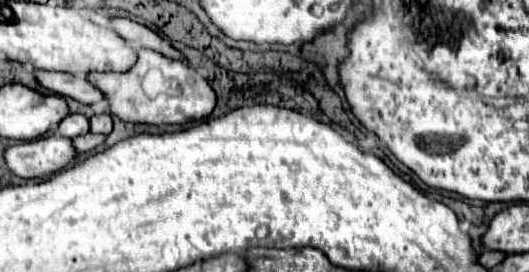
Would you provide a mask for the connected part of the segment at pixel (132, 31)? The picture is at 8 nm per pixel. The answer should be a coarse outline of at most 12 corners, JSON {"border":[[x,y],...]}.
{"border":[[128,18],[112,26],[136,48],[150,48],[186,62],[180,50],[154,30]]}

